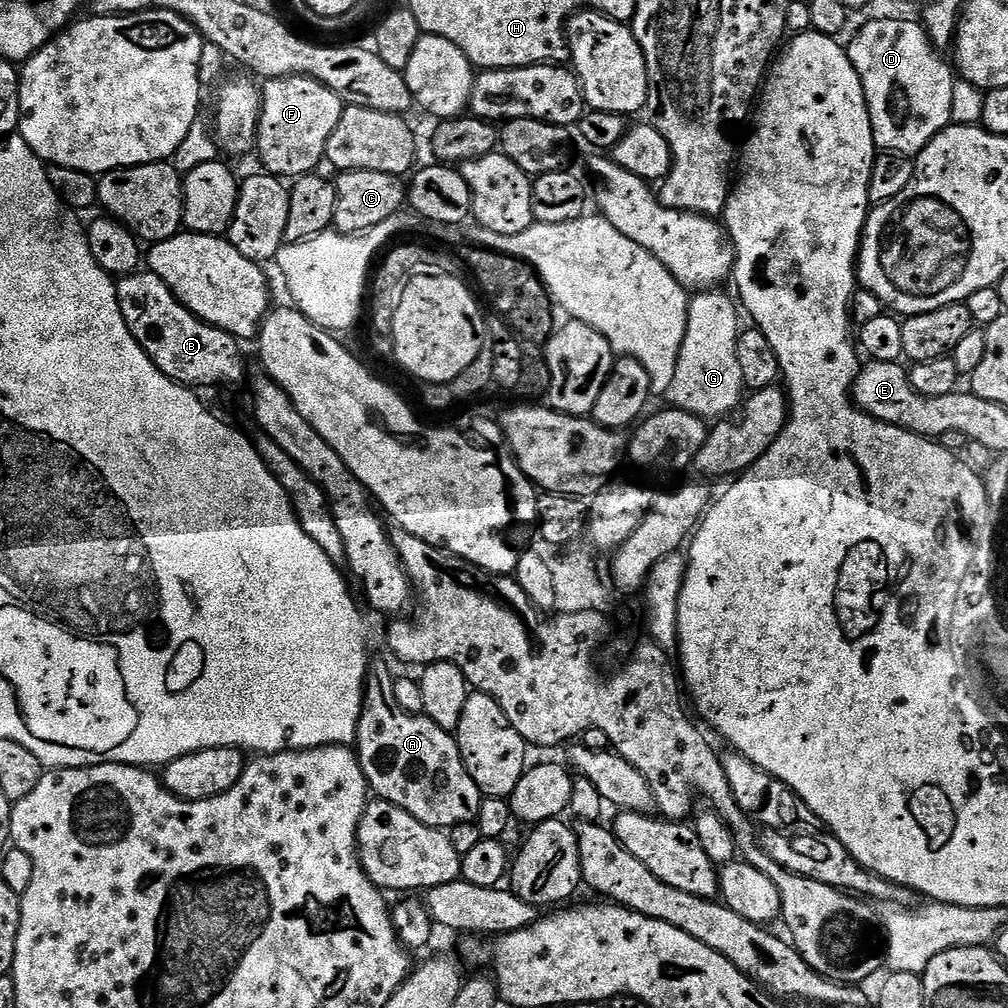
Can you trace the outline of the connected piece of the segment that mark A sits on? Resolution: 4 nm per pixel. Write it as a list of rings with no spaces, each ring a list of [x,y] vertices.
[[[373,659],[369,663],[368,679],[364,682],[364,705],[354,745],[369,789],[379,799],[389,800],[431,828],[450,830],[459,824],[473,823],[480,813],[482,793],[462,762],[455,735],[435,724],[429,716],[404,712],[402,706],[398,706],[398,698],[394,698],[393,679],[394,673],[388,669],[386,661]]]

